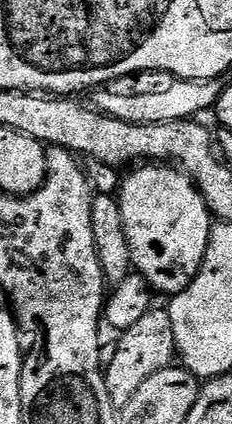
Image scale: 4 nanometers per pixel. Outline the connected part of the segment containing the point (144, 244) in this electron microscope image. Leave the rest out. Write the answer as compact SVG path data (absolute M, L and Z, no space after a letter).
M142 163L135 169L138 170L128 174L116 192L124 221L124 235L130 245L130 260L133 268L141 273L155 294L173 295L184 291L200 271L210 242L212 214L193 181L177 168L165 163Z

